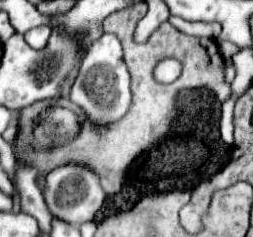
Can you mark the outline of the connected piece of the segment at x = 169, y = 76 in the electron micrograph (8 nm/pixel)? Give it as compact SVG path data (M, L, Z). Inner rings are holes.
M163 59L155 67L155 79L161 83L173 83L181 75L181 61L179 59Z

